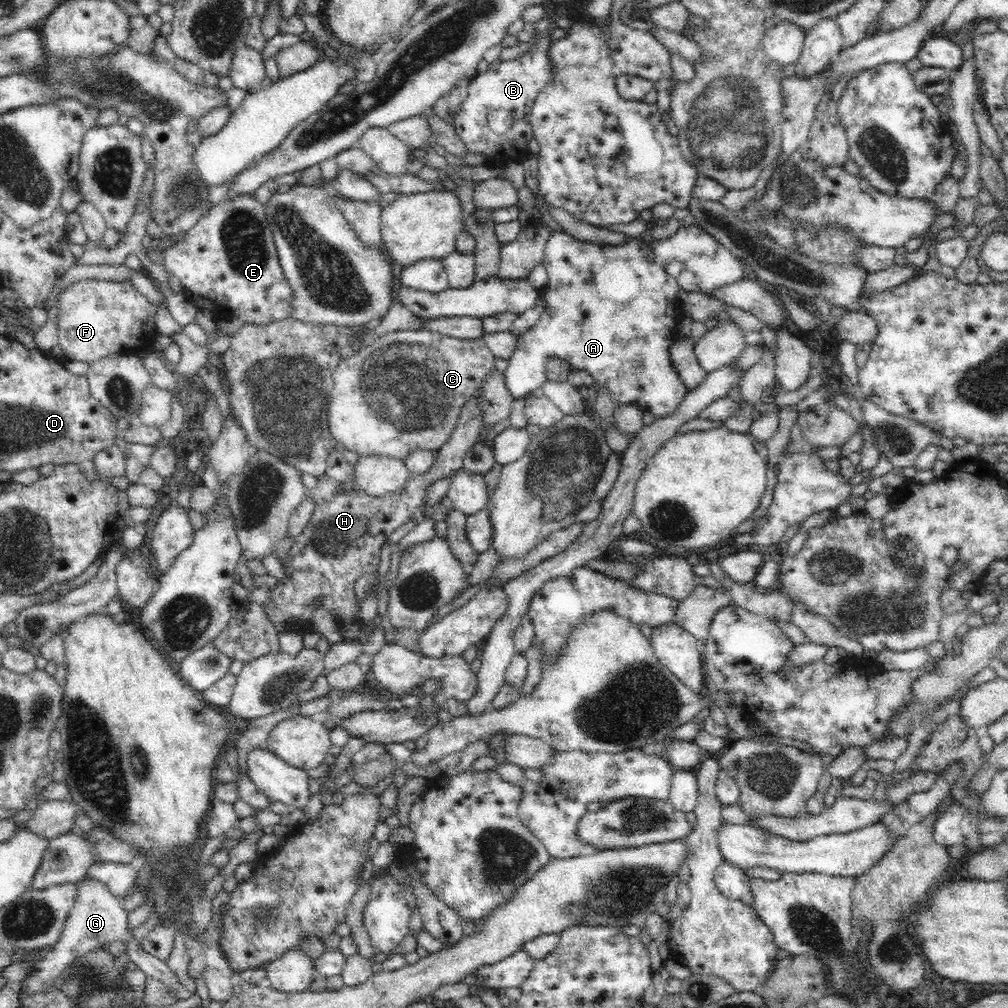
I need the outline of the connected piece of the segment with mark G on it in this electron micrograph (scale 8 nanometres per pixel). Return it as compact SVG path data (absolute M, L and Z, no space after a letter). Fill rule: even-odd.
M84 878L83 882L76 883L76 892L76 900L58 942L53 945L51 951L44 956L44 959L37 962L27 976L16 984L19 996L32 996L50 990L50 988L58 989L58 978L64 970L70 968L78 958L86 956L88 952L99 949L101 946L113 941L124 943L128 948L130 962L133 961L148 977L152 977L168 986L170 992L177 996L178 1000L185 1001L191 996L191 992L188 992L179 982L176 974L170 970L166 963L145 952L141 944L134 940L133 934L130 934L128 930L126 908L122 902L110 893L105 884L96 882L93 878Z

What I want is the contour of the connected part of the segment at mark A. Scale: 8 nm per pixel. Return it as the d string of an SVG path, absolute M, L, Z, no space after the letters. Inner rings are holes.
M697 225L681 226L680 229L672 236L658 238L653 235L650 240L643 240L641 236L628 237L622 244L610 245L595 245L589 242L582 242L569 234L562 231L554 231L547 240L545 246L545 255L542 260L544 266L548 269L549 281L545 288L545 311L540 315L540 320L528 328L526 332L518 334L516 350L511 354L508 359L507 369L505 371L506 388L508 392L518 399L528 392L537 392L542 390L543 384L548 381L546 376L545 365L548 358L561 358L570 364L571 370L584 371L592 374L595 382L599 382L609 388L612 398L616 400L616 404L636 404L640 410L656 415L656 417L670 416L674 414L674 411L681 405L682 399L685 397L686 387L680 384L678 379L678 373L674 371L672 367L672 361L670 361L669 348L673 345L673 341L676 339L676 326L679 323L682 314L682 308L678 302L678 292L681 290L687 293L702 293L711 294L713 290L721 289L723 286L728 286L742 280L744 277L748 277L746 274L746 264L740 263L740 259L734 256L725 246L722 246L711 234L700 229ZM673 260L680 262L682 270L677 278L673 278L666 272L666 264L670 264Z

